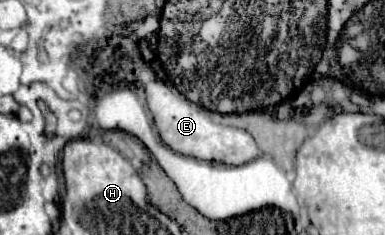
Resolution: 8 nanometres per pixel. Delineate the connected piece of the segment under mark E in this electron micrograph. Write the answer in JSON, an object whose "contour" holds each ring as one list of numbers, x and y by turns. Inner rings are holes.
{"contour":[[162,81,146,83,146,101,148,101,148,109,154,115,162,141,170,149,178,151,180,155,190,155,194,159,206,159,206,161,216,161,216,163,226,163,226,165,242,165,260,155,256,141,252,139,250,133,236,127,214,123,208,117,208,109,188,101,172,85,166,85]]}

